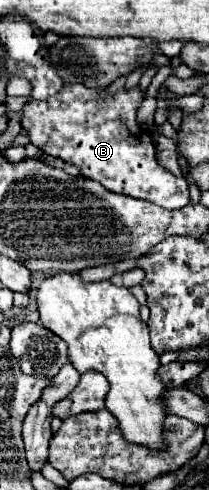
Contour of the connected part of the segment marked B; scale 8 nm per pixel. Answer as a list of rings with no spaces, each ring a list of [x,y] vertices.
[[[65,84],[57,94],[53,94],[47,100],[29,100],[23,106],[23,116],[21,116],[21,126],[27,130],[29,140],[41,148],[45,154],[61,158],[81,170],[83,178],[99,182],[103,188],[111,192],[119,192],[125,196],[133,198],[143,198],[149,202],[159,204],[161,208],[167,210],[177,210],[189,204],[189,188],[185,178],[173,176],[169,170],[159,166],[155,158],[155,146],[151,134],[147,134],[139,122],[137,122],[137,110],[145,98],[143,90],[135,86],[133,90],[117,90],[111,96],[101,96],[105,88],[83,88],[75,90],[75,84]]]

